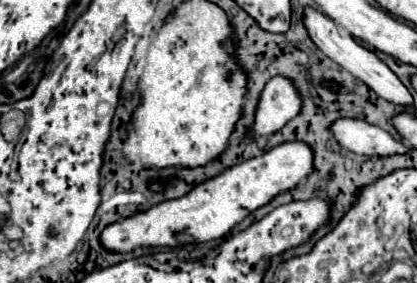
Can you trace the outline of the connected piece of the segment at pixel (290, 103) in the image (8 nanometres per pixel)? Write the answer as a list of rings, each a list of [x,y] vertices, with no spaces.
[[[273,76],[259,98],[255,128],[251,136],[253,138],[269,136],[281,130],[299,112],[301,112],[301,94],[295,82],[285,76]]]

